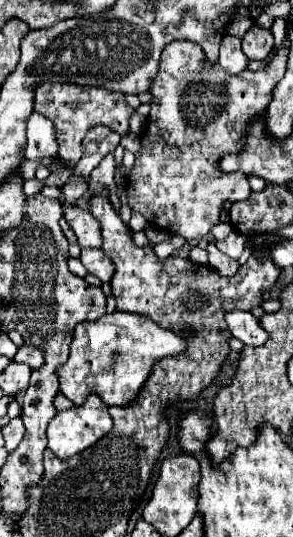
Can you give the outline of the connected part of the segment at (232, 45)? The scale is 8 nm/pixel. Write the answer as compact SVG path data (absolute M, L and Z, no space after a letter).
M230 34L224 36L224 40L220 44L220 60L218 60L218 64L228 74L240 74L246 68L248 58L244 56L244 52L240 48L240 38L238 36L230 36Z

